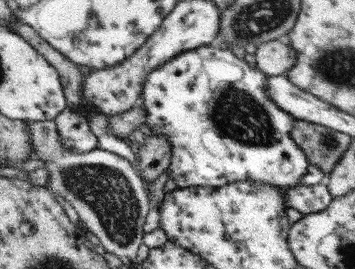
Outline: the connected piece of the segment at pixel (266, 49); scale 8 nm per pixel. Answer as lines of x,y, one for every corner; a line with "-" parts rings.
273,39
256,46
256,67
269,76
280,76
293,67
296,53
284,39

